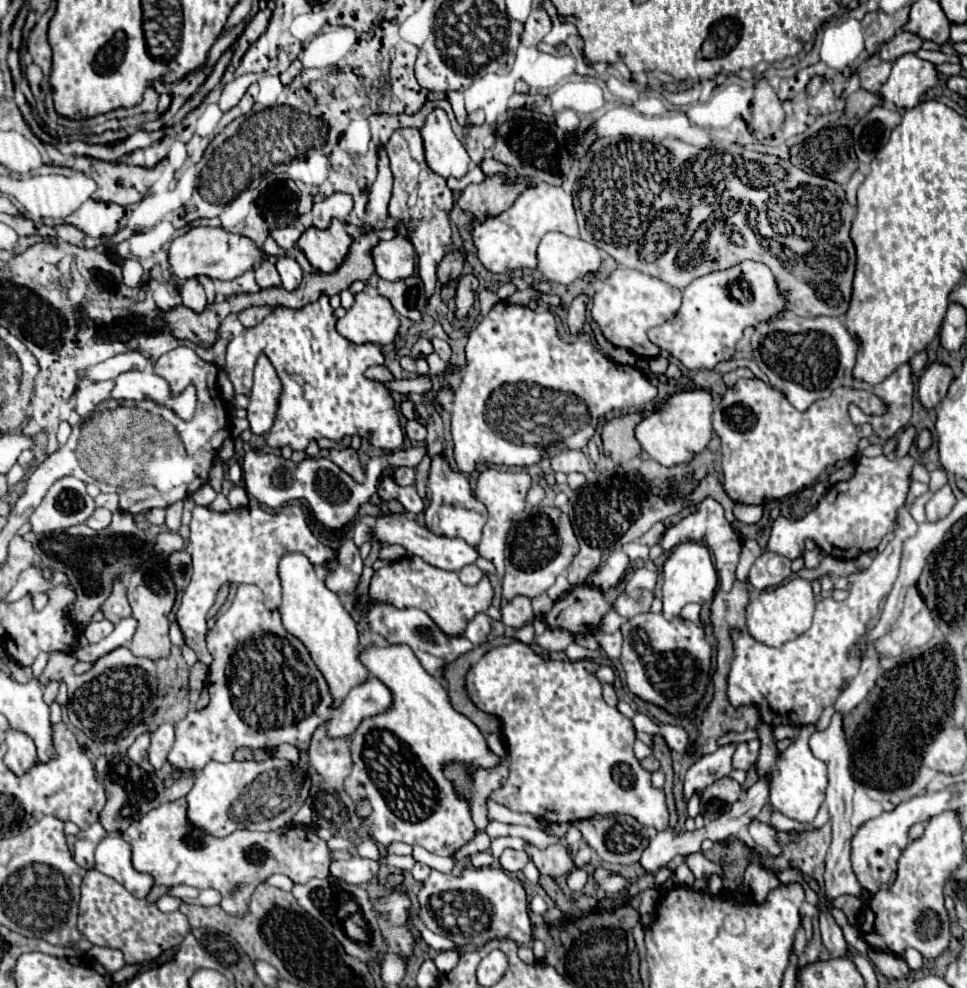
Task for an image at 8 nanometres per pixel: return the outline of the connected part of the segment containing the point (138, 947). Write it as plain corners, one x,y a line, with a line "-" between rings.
88,870
82,882
82,898
80,898
80,914
78,914
78,930
94,944
102,948
118,948
124,952
126,964
146,966
156,960
164,950
178,946
186,934
192,930
188,918
182,912
164,914
154,906
154,900
164,896
168,888
154,886
148,898
134,898
122,884
114,882
114,878

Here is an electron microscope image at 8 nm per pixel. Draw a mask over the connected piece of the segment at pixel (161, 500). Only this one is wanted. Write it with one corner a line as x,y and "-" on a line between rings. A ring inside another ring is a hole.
144,486
142,490
118,490
120,494
120,508
130,514
148,512
152,508
166,508
170,504
168,496
154,490
152,486

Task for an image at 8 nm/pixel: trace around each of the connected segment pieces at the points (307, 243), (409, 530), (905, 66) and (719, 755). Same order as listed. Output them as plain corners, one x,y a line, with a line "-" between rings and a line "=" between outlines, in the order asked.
334,220
330,224
330,230
314,230
312,226
298,240
298,248
306,254
312,266
324,274
338,270
350,250
350,244
352,236
344,230
344,224
340,220
=
406,514
378,516
376,518
376,526
374,526
374,536
382,544
400,544
400,546
406,548
406,552
410,556
420,556
428,564
432,564
436,568
442,568
442,570
450,570
450,572
458,572
464,566
474,564
476,558
478,558
478,550
472,548
472,546
468,546
460,538
446,538
446,536
430,534
430,530
426,530
426,526
420,526
416,520
408,518
=
904,54
892,64
890,78
882,86
880,96
894,102
898,108
914,108
922,94
936,84
936,64
922,60
916,54
=
738,744
720,746
716,752
702,756
684,778
684,800
688,800
700,788
710,786
712,782
728,776
732,772
732,754

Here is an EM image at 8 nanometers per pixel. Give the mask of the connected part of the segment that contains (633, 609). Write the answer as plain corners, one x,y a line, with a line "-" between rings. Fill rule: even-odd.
620,592
612,608
614,608
620,616
624,616
624,618
632,618
632,616
636,616
636,614
648,612
648,610
650,610
650,604
652,604
652,598
654,598
654,596
652,596
650,592
646,592
646,594
640,596
638,600
632,598
632,596
628,596
626,592

